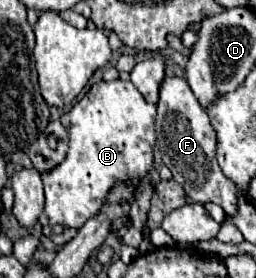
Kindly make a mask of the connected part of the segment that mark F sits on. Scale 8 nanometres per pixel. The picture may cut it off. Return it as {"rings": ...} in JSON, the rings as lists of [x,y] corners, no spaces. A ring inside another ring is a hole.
{"rings":[[[166,76],[160,86],[160,100],[158,100],[158,116],[156,116],[156,134],[158,134],[158,148],[162,154],[162,162],[170,168],[174,180],[184,188],[184,192],[194,200],[194,202],[214,202],[224,208],[226,214],[236,212],[236,186],[232,180],[228,180],[218,162],[216,162],[216,132],[208,120],[206,110],[200,106],[196,96],[192,94],[188,82],[178,76]]]}

